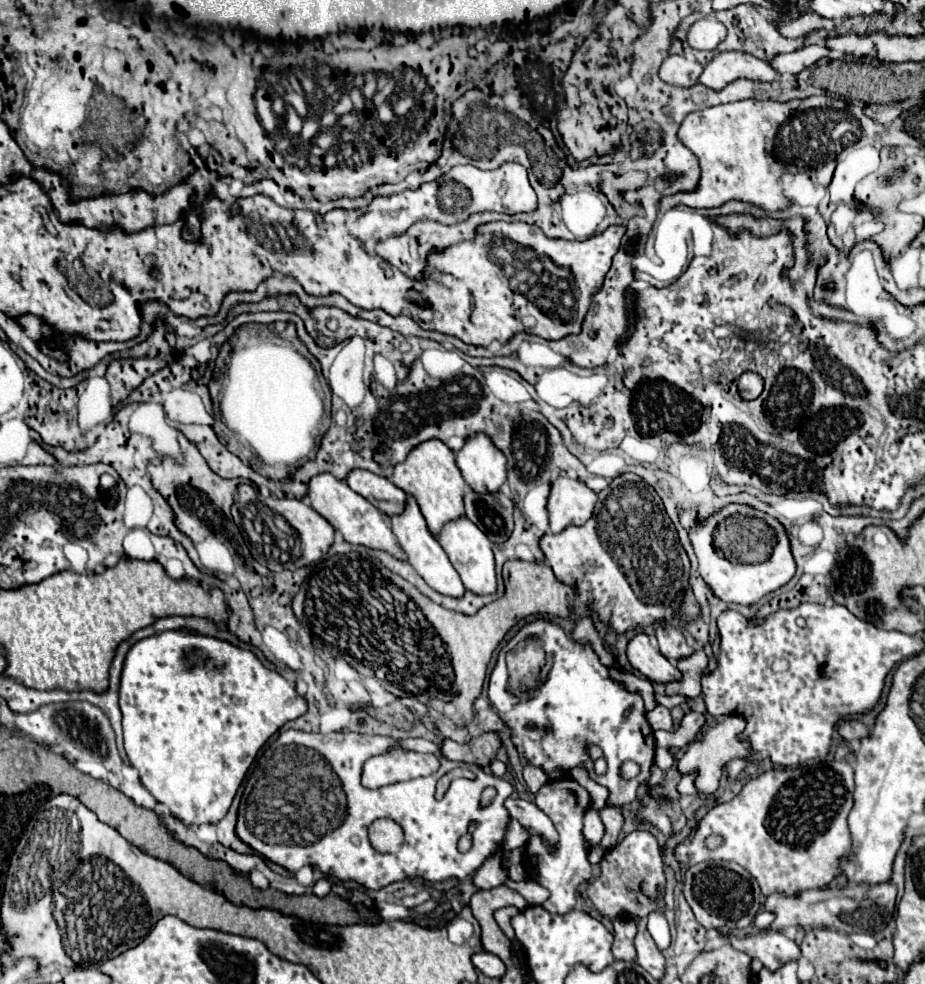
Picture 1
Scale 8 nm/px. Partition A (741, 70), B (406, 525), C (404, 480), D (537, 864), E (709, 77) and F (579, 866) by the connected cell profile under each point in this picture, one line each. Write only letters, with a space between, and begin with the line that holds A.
A E
B
C
D F

